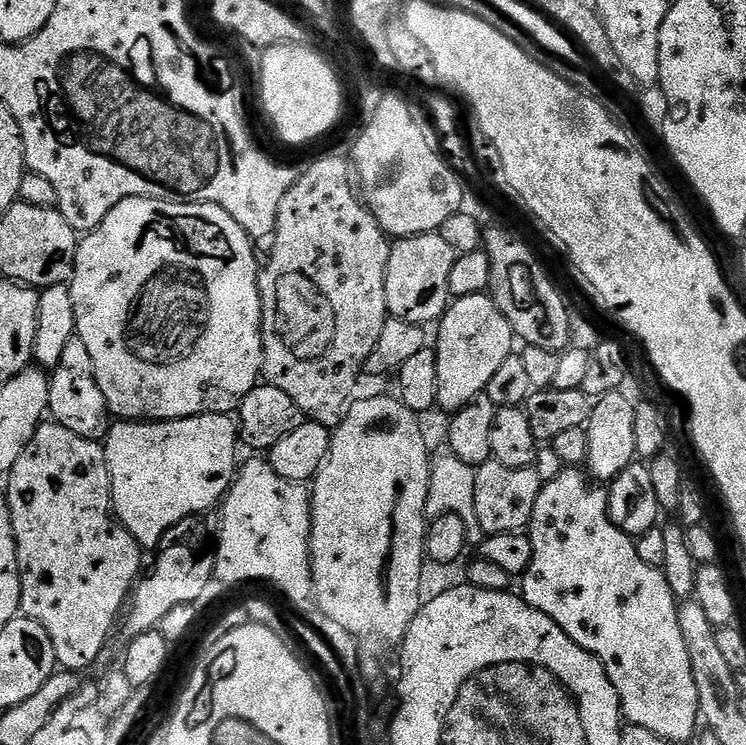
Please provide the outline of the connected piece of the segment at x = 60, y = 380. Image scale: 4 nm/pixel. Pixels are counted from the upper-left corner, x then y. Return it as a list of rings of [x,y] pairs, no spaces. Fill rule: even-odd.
[[[73,338],[62,350],[62,358],[58,366],[51,369],[48,386],[48,407],[55,423],[66,426],[79,436],[95,437],[100,427],[103,429],[104,416],[109,415],[108,404],[104,401],[102,390],[96,381],[96,370],[92,366],[92,352],[86,350],[86,342]]]

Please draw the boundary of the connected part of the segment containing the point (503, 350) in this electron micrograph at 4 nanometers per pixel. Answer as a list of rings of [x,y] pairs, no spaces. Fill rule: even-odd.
[[[483,292],[453,299],[440,317],[438,327],[440,333],[436,336],[436,344],[434,343],[438,370],[436,402],[448,414],[455,414],[459,408],[471,404],[487,389],[498,366],[502,366],[502,362],[513,355],[514,330],[491,295]]]

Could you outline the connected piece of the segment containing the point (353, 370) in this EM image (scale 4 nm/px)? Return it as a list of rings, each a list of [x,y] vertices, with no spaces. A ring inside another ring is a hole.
[[[328,156],[325,160],[316,160],[296,180],[296,185],[280,197],[280,207],[277,208],[274,217],[276,223],[276,241],[272,244],[272,257],[268,265],[263,265],[259,273],[260,282],[260,315],[262,317],[262,331],[264,333],[264,367],[262,376],[267,383],[278,386],[278,390],[286,390],[294,402],[303,410],[309,421],[323,424],[325,428],[334,430],[344,419],[346,405],[353,399],[352,391],[360,380],[360,371],[365,371],[370,354],[376,348],[378,338],[384,329],[384,321],[389,319],[388,299],[384,293],[384,279],[386,278],[386,266],[392,253],[389,237],[380,229],[380,223],[374,218],[374,214],[368,208],[365,201],[358,195],[354,186],[354,176],[349,168],[336,156]]]

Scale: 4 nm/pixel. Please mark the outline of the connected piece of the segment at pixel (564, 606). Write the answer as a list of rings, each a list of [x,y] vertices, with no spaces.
[[[576,466],[565,467],[564,471],[558,474],[558,478],[547,481],[541,487],[538,494],[538,502],[534,502],[534,514],[532,522],[528,525],[527,535],[532,537],[532,561],[527,572],[522,577],[524,589],[522,595],[527,604],[545,612],[578,646],[582,646],[588,652],[593,652],[600,658],[610,682],[618,690],[622,712],[632,722],[652,722],[648,720],[692,720],[700,716],[700,703],[698,702],[698,686],[694,682],[694,670],[690,670],[690,654],[686,654],[686,638],[682,638],[682,626],[678,626],[678,598],[670,590],[663,571],[654,565],[647,565],[638,556],[633,537],[630,537],[616,528],[608,516],[608,492],[605,489],[595,488],[597,486],[581,469]]]

